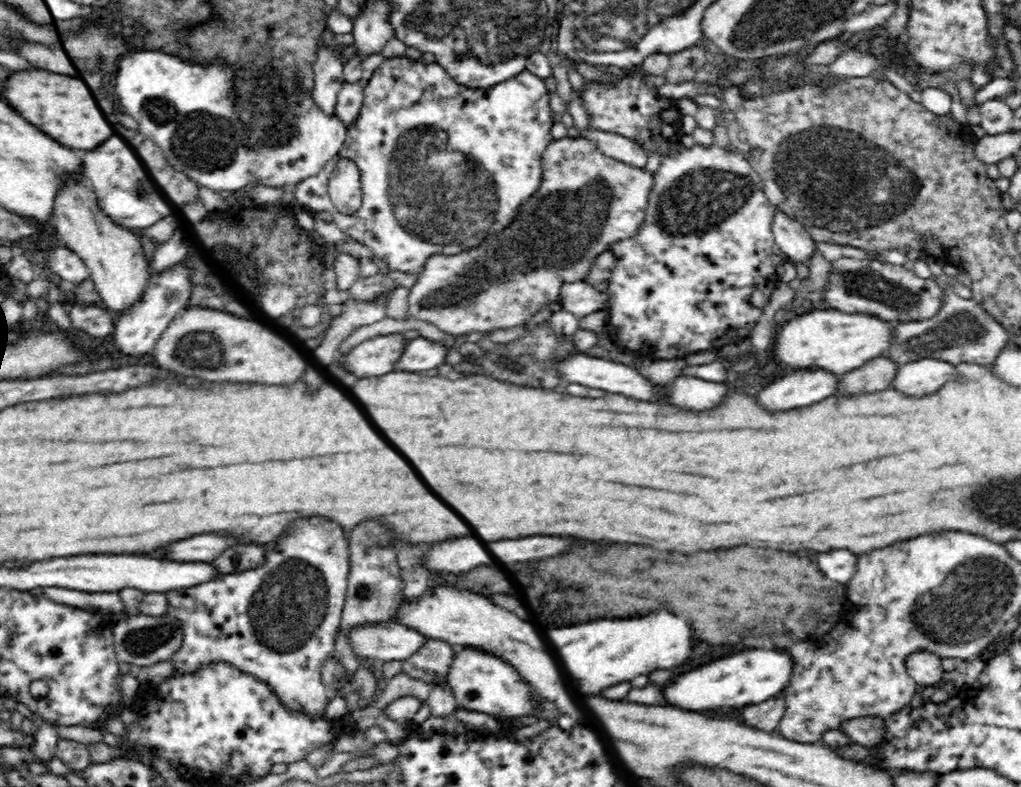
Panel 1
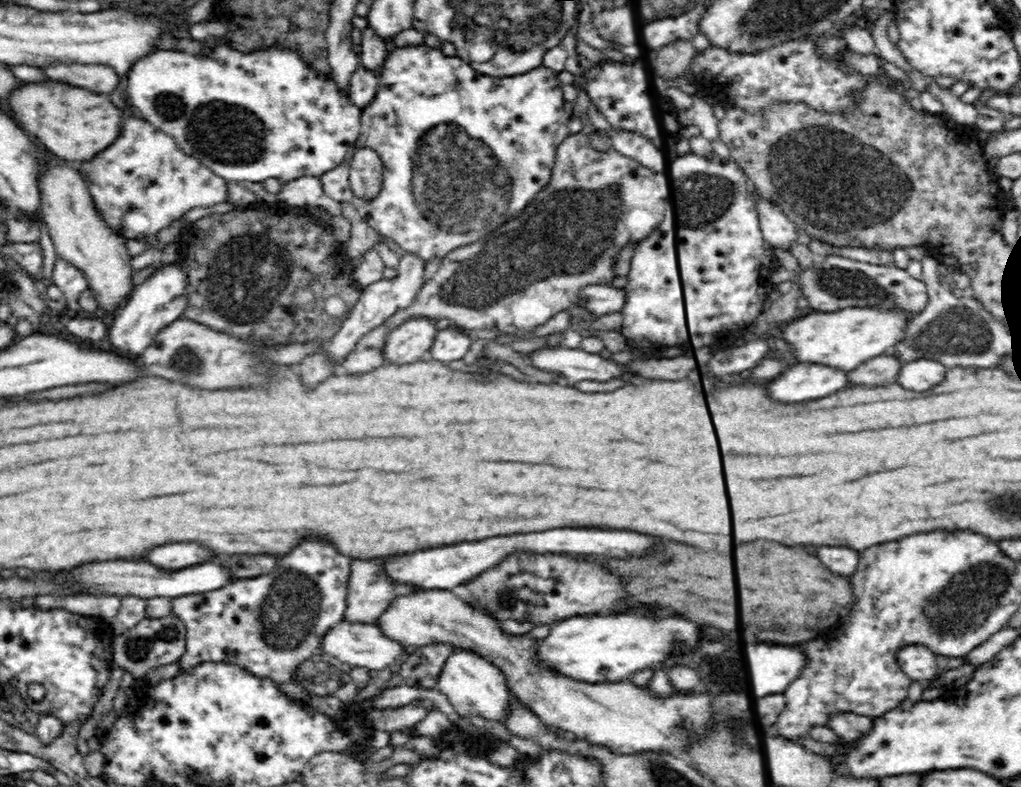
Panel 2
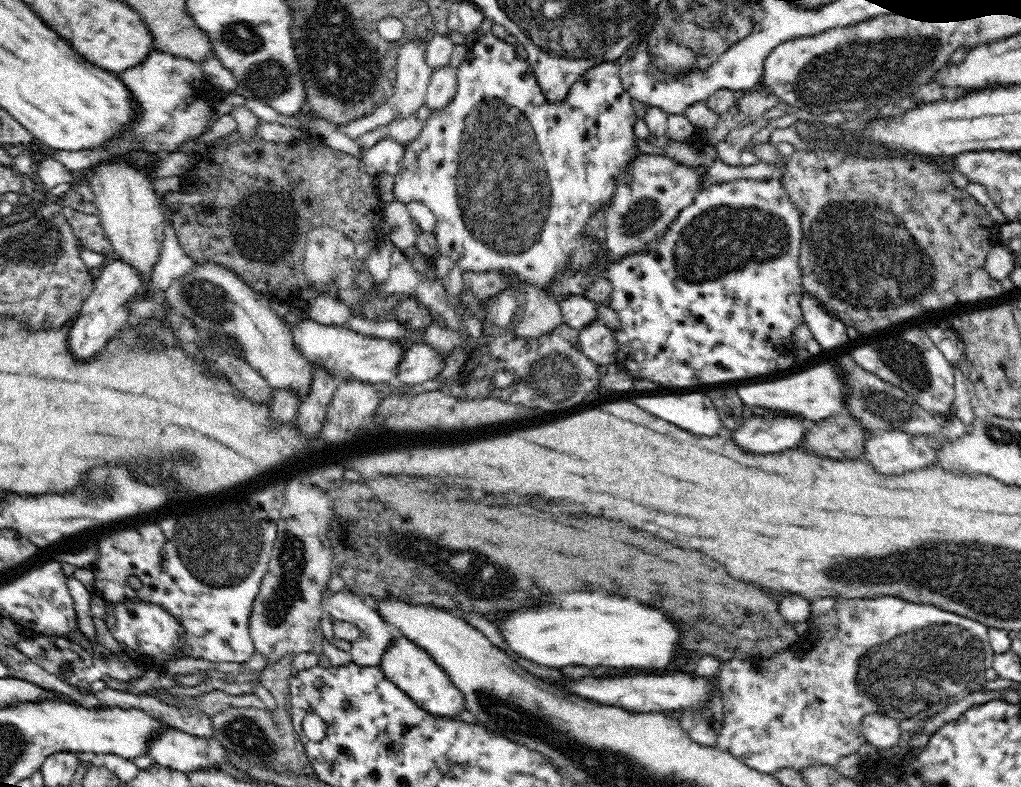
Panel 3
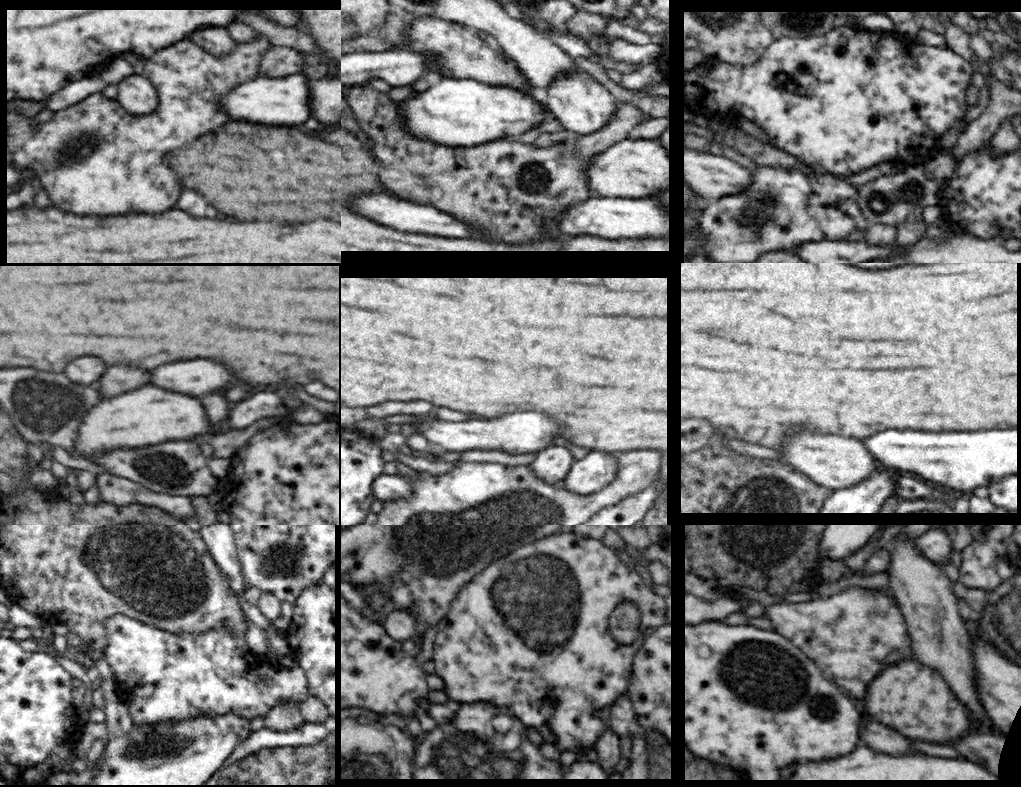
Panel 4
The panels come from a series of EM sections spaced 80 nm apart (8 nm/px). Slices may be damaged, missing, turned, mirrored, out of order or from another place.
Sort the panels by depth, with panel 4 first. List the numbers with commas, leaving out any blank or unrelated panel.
4, 2, 1, 3

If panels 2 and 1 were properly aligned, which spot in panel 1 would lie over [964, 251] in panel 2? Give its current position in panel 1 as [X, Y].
[969, 252]

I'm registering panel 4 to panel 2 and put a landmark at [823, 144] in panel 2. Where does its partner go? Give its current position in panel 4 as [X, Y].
[156, 605]

